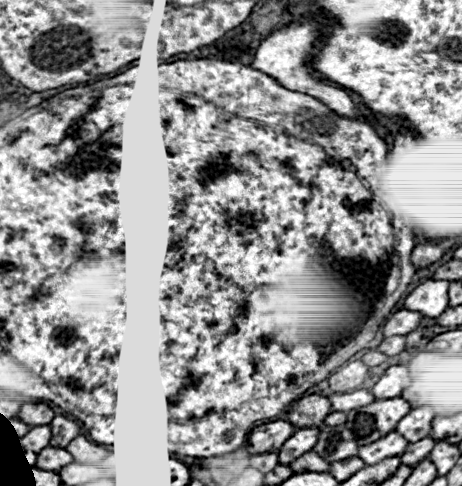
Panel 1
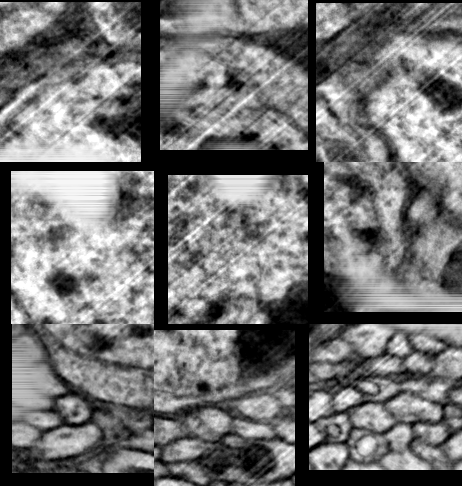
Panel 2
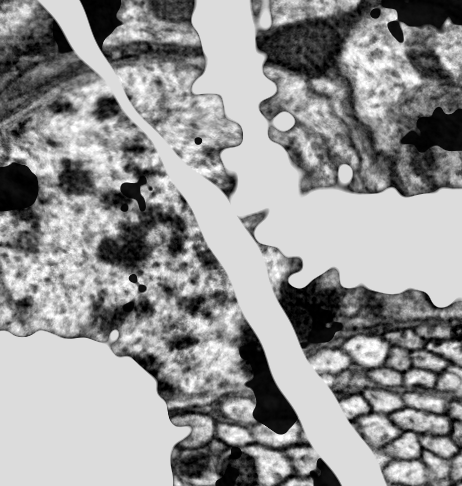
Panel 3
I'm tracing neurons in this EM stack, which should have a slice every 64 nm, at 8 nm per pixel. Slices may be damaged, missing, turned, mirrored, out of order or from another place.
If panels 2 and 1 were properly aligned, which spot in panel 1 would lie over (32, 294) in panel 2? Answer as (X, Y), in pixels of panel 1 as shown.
(41, 357)

